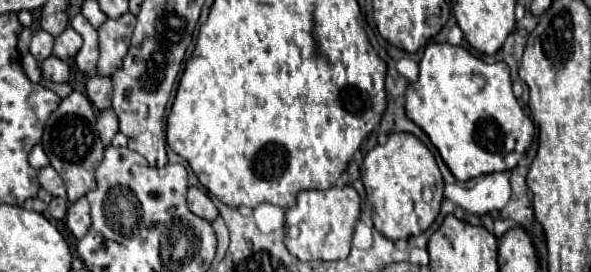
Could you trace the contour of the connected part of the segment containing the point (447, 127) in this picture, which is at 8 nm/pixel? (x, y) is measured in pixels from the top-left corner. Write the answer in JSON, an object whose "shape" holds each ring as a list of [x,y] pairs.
{"shape":[[[447,42],[427,44],[425,54],[419,62],[419,78],[417,82],[409,84],[405,92],[405,110],[407,118],[413,120],[429,136],[431,144],[439,150],[451,174],[461,182],[483,174],[513,170],[519,164],[521,156],[529,150],[535,136],[533,122],[523,114],[517,98],[513,96],[507,64],[485,64],[463,46],[451,46]]]}

